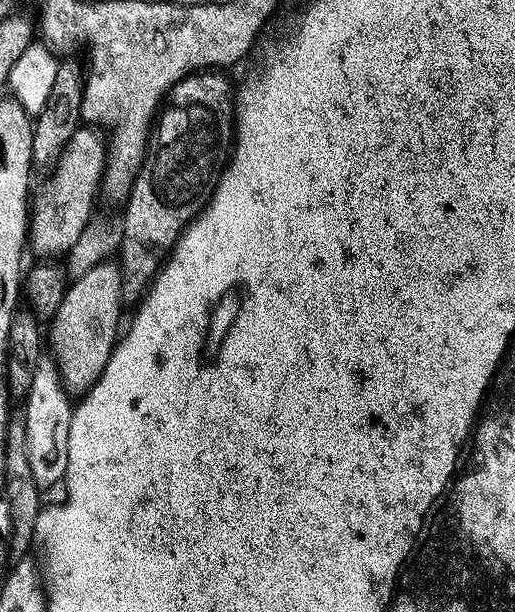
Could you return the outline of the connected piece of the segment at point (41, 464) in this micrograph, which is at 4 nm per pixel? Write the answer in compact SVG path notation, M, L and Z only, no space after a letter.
M42 358L39 361L35 368L35 374L32 376L31 390L24 399L24 405L26 405L24 419L28 434L28 462L32 465L32 478L36 478L38 487L42 490L52 487L53 484L61 485L66 479L68 470L68 430L72 430L75 405L72 403L71 393L67 392L62 384L62 376L53 359Z

